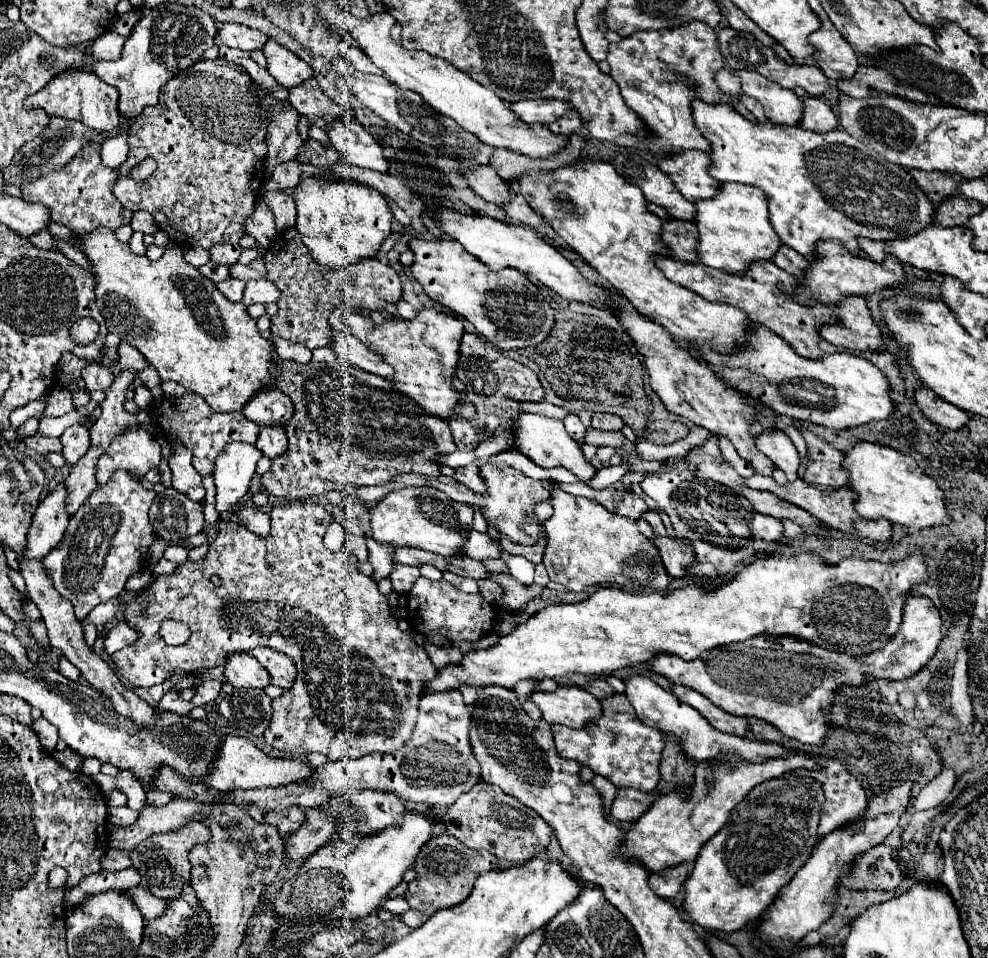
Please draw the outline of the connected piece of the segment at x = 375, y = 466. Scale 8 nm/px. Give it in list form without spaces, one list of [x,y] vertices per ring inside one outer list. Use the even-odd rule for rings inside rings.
[[[276,361],[274,377],[280,389],[294,403],[294,417],[286,425],[288,451],[272,461],[268,473],[262,475],[262,489],[272,497],[290,503],[310,499],[328,491],[344,491],[348,497],[356,495],[358,487],[384,485],[394,481],[400,473],[418,473],[426,477],[440,475],[438,457],[456,451],[450,427],[444,419],[426,413],[418,403],[408,399],[394,385],[378,375],[370,375],[358,367],[342,367],[312,361],[300,365],[296,361]]]

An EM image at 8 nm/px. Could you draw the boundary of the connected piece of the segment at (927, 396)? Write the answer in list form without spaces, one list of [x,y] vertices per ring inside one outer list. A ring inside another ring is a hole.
[[[920,387],[916,391],[916,403],[920,407],[920,411],[934,423],[946,427],[946,429],[952,429],[952,431],[958,431],[962,429],[968,421],[970,421],[970,413],[950,405],[948,401],[944,401],[942,397],[938,397],[932,389],[928,387]]]

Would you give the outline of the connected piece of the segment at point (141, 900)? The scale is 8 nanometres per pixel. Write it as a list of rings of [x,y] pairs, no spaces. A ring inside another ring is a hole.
[[[134,887],[134,889],[130,889],[130,895],[134,897],[134,903],[138,905],[138,909],[142,911],[142,915],[144,915],[144,923],[154,921],[154,919],[160,917],[160,915],[164,913],[164,909],[168,907],[167,902],[164,901],[164,899],[154,897],[152,893],[148,893],[148,891],[142,889],[142,887]]]

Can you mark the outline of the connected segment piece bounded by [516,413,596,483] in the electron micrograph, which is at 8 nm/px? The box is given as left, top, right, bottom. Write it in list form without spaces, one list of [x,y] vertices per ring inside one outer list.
[[[522,413],[518,419],[518,433],[516,433],[516,449],[532,459],[538,467],[566,467],[572,471],[582,483],[588,483],[596,475],[596,467],[586,461],[582,449],[570,441],[570,435],[564,429],[562,419],[550,419],[536,413]]]

